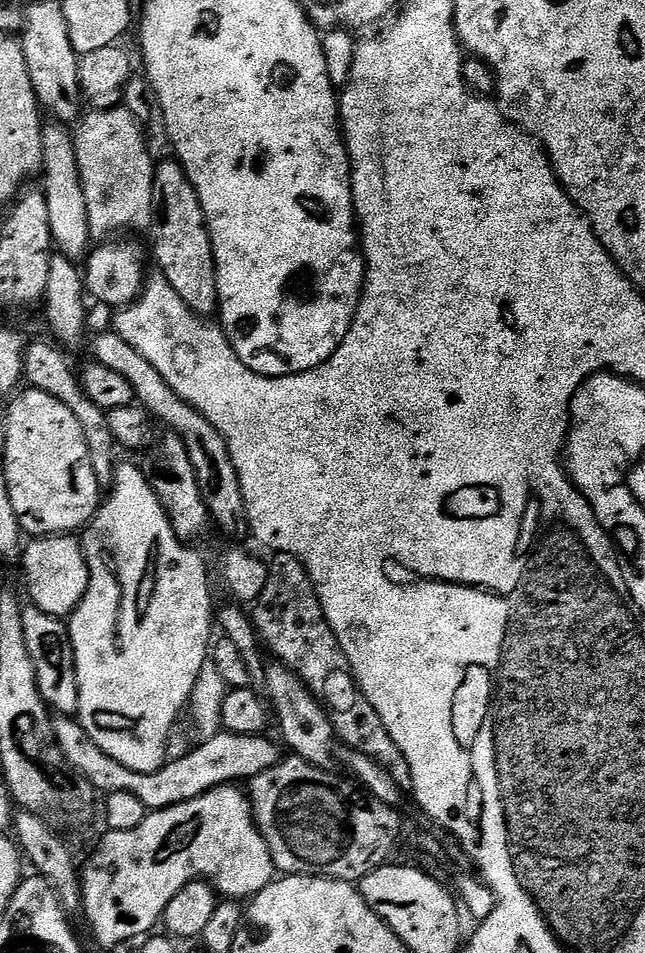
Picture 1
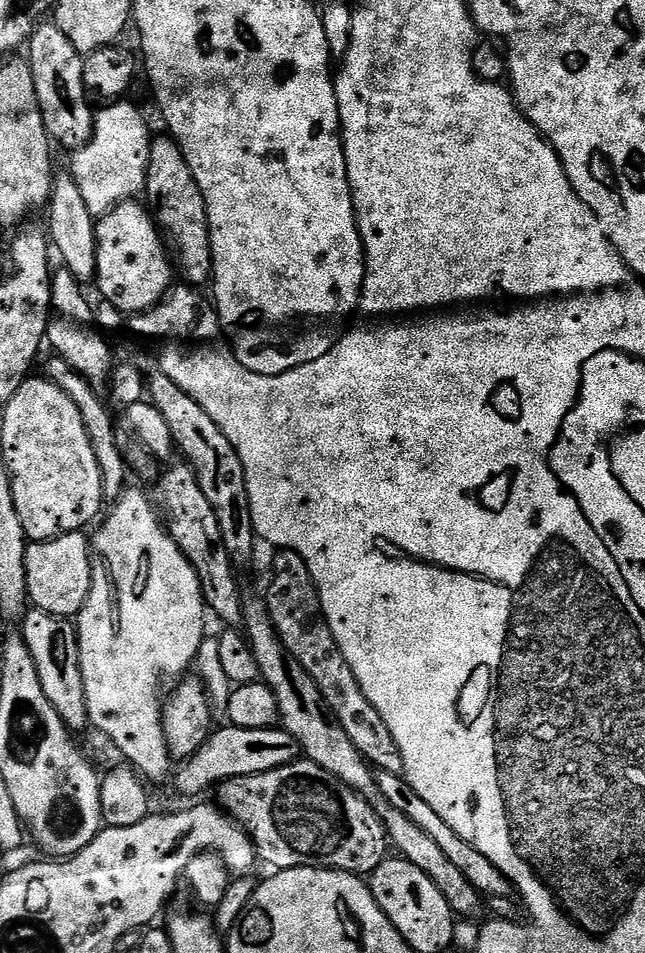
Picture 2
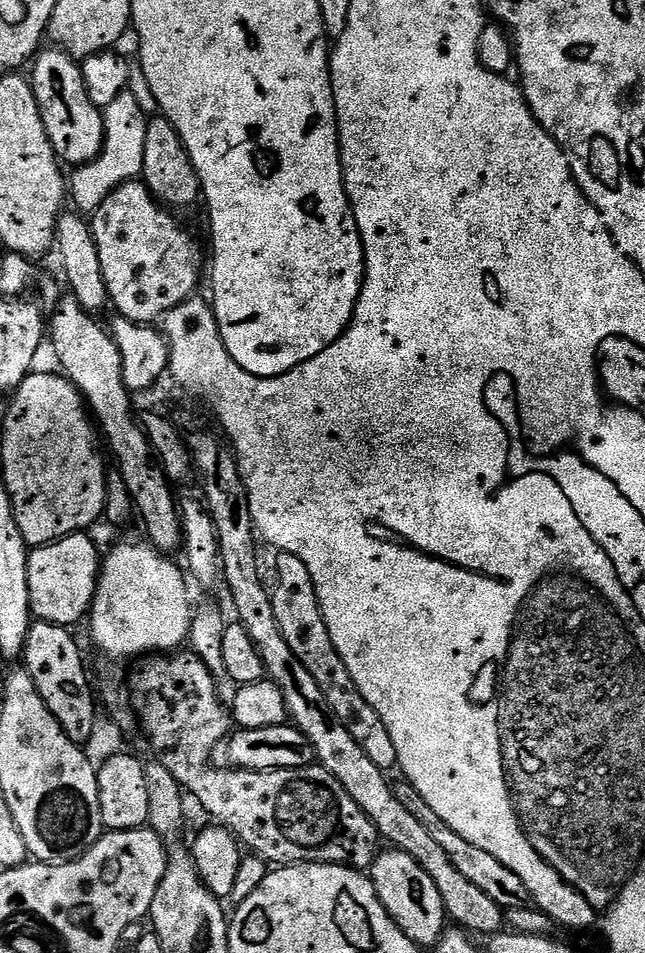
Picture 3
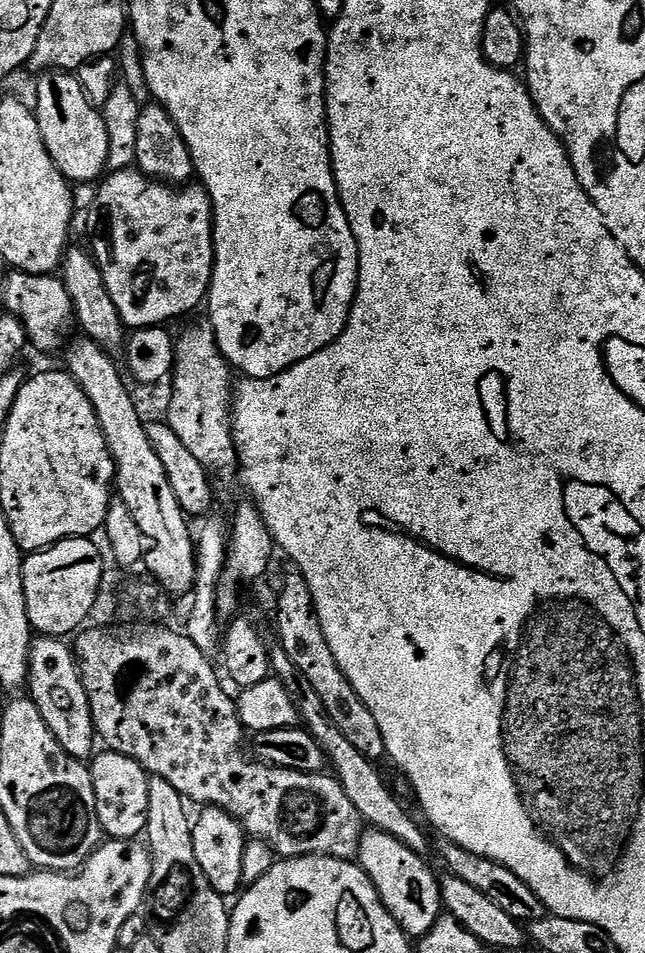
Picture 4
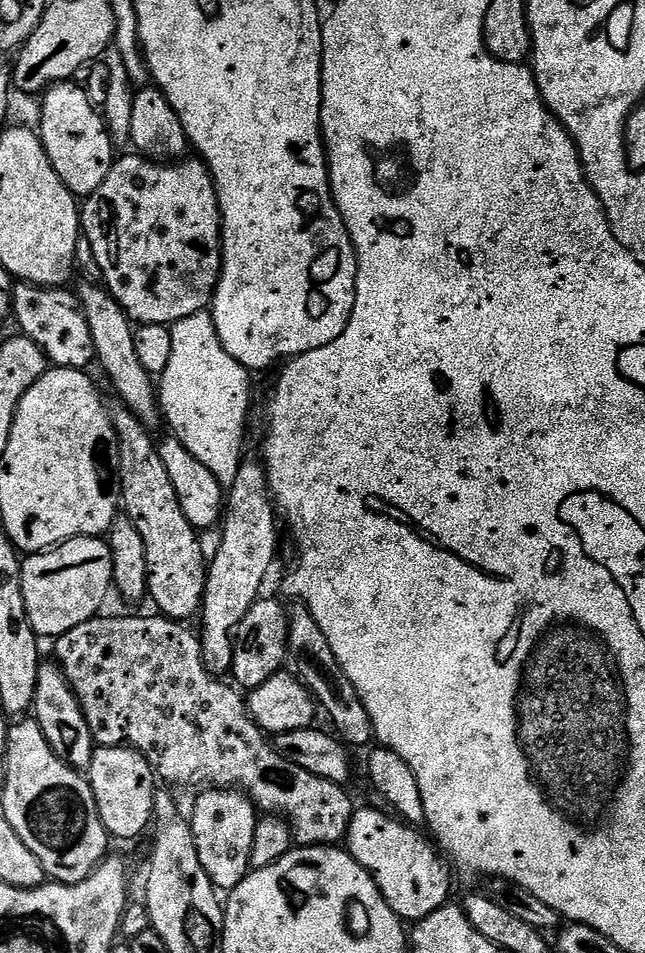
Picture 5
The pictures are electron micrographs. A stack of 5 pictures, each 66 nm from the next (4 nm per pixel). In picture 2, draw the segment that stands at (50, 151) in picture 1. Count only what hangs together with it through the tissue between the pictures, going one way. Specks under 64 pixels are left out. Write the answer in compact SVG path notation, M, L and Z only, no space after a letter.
M57 171L52 178L52 197L48 199L46 213L46 235L51 247L60 255L63 267L74 276L81 286L88 286L96 279L96 220L86 210L86 202L82 202L82 192L78 190L78 182L74 182L71 171Z

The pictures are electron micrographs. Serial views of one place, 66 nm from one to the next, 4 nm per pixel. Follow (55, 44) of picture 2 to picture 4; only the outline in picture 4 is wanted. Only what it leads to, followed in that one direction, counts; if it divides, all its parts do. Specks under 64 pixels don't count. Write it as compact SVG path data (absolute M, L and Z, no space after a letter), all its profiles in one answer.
M53 70L45 72L37 80L40 81L36 84L34 111L50 158L58 166L61 174L73 185L79 186L97 181L95 179L103 171L105 173L108 165L108 135L106 134L106 122L101 109L91 103L80 81L77 80L77 77L71 71Z

